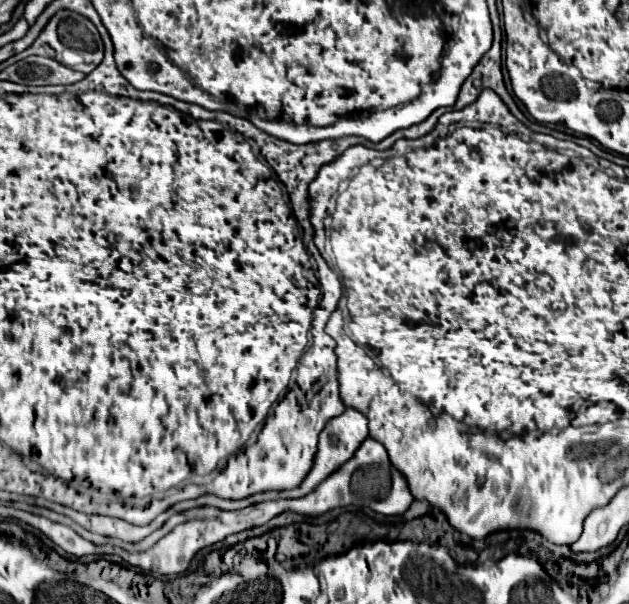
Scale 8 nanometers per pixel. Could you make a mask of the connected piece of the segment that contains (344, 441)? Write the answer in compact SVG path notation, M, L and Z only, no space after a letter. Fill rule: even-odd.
M346 409L346 413L342 413L342 417L336 417L334 421L330 421L330 425L326 425L326 429L322 431L322 437L320 437L320 443L318 443L318 457L316 457L316 463L314 463L314 469L308 473L306 481L298 487L298 489L290 489L290 491L266 491L266 493L256 493L256 495L250 495L242 501L226 501L226 499L220 499L220 497L214 497L214 495L204 495L202 499L196 499L196 507L202 507L202 505L212 505L212 507L218 507L218 509L226 509L226 511L236 511L236 509L244 509L244 507L250 507L250 505L256 505L260 501L274 501L274 499L298 499L298 497L304 497L308 493L312 493L328 475L332 475L334 471L338 471L354 453L356 449L362 445L362 441L368 439L368 419L358 413L356 409Z

